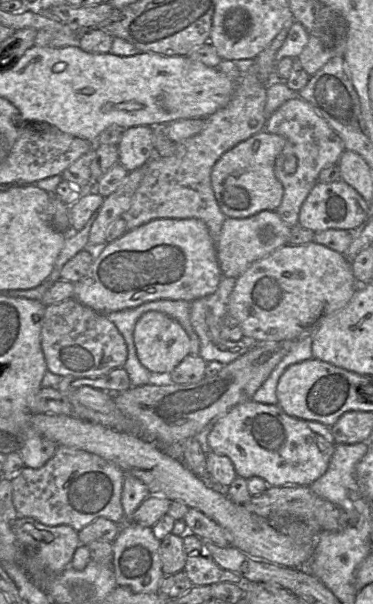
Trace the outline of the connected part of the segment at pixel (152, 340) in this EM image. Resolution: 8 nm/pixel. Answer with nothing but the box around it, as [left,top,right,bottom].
[134,312,190,376]

